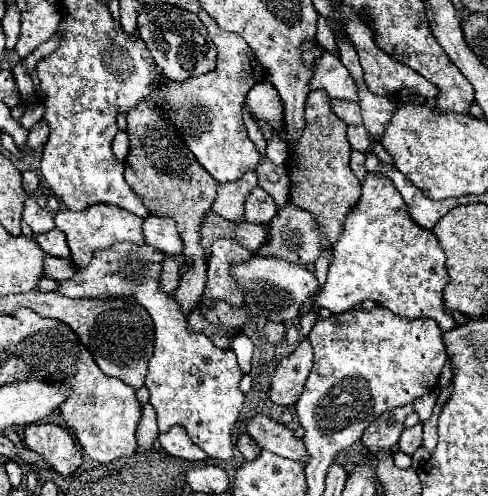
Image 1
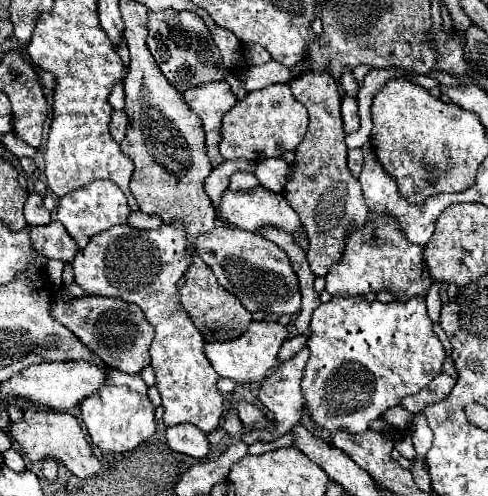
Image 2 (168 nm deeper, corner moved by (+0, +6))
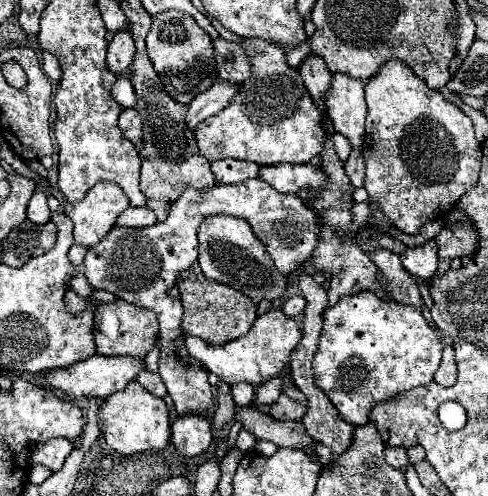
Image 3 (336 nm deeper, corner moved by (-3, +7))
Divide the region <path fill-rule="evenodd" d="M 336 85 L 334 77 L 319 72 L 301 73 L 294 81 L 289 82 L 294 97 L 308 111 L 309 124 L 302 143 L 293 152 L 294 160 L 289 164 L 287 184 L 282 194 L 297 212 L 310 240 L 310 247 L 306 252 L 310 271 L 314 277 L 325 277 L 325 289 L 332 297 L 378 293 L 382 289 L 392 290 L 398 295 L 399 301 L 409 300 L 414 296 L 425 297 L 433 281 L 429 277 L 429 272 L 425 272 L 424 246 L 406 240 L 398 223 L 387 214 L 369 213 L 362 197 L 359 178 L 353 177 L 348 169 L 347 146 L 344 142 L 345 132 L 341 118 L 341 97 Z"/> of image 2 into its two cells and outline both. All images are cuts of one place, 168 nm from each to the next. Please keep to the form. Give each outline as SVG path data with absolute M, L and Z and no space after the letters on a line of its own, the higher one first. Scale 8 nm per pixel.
M307 72L301 73L292 82L290 89L298 102L306 107L309 114L308 129L302 143L294 151L294 160L289 164L290 171L287 176L287 184L282 191L286 200L300 217L302 227L310 240L307 254L308 265L314 277L325 277L325 274L338 264L342 259L348 237L362 229L368 219L369 210L362 197L362 187L359 178L353 177L347 166L347 146L345 144L345 132L341 118L341 97L338 94L336 79L327 73Z
M368 213L364 227L348 237L340 262L325 274L325 289L332 297L378 293L382 289L392 290L399 301L425 297L433 281L425 272L423 251L424 246L406 240L403 230L390 216Z

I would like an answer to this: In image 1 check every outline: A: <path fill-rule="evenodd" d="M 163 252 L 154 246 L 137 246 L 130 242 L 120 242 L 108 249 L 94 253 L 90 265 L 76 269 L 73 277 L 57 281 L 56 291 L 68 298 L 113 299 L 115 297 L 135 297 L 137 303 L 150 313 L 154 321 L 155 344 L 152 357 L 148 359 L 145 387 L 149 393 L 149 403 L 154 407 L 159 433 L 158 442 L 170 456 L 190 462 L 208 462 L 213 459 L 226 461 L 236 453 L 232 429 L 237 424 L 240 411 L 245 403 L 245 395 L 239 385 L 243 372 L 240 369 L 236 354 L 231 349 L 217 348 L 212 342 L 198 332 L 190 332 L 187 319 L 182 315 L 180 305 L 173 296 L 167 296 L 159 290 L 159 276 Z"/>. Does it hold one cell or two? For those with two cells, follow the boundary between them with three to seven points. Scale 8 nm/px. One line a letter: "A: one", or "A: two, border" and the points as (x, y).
A: two, border (159, 433), (166, 431), (176, 424), (181, 425), (209, 459)

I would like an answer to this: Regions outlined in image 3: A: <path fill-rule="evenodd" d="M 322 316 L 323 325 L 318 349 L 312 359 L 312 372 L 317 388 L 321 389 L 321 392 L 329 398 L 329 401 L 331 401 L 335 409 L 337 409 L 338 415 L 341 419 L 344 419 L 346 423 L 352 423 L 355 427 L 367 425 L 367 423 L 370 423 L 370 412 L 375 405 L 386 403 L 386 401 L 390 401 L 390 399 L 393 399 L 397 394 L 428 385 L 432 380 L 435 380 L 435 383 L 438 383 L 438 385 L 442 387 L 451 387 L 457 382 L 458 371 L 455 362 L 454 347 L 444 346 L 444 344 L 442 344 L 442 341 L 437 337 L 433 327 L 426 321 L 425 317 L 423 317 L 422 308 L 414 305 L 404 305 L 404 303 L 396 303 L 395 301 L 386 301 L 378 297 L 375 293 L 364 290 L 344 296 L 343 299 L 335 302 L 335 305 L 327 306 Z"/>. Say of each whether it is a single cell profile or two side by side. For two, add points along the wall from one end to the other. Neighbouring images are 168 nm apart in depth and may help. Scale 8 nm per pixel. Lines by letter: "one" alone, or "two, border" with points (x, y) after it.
A: two, border (444, 346), (440, 362), (434, 371), (434, 379)

